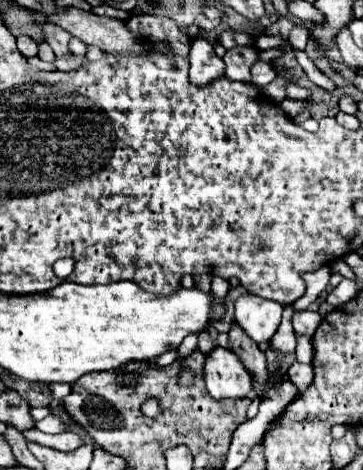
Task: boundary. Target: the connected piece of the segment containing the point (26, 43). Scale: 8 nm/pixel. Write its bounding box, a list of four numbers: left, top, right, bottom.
[16,36,38,58]

